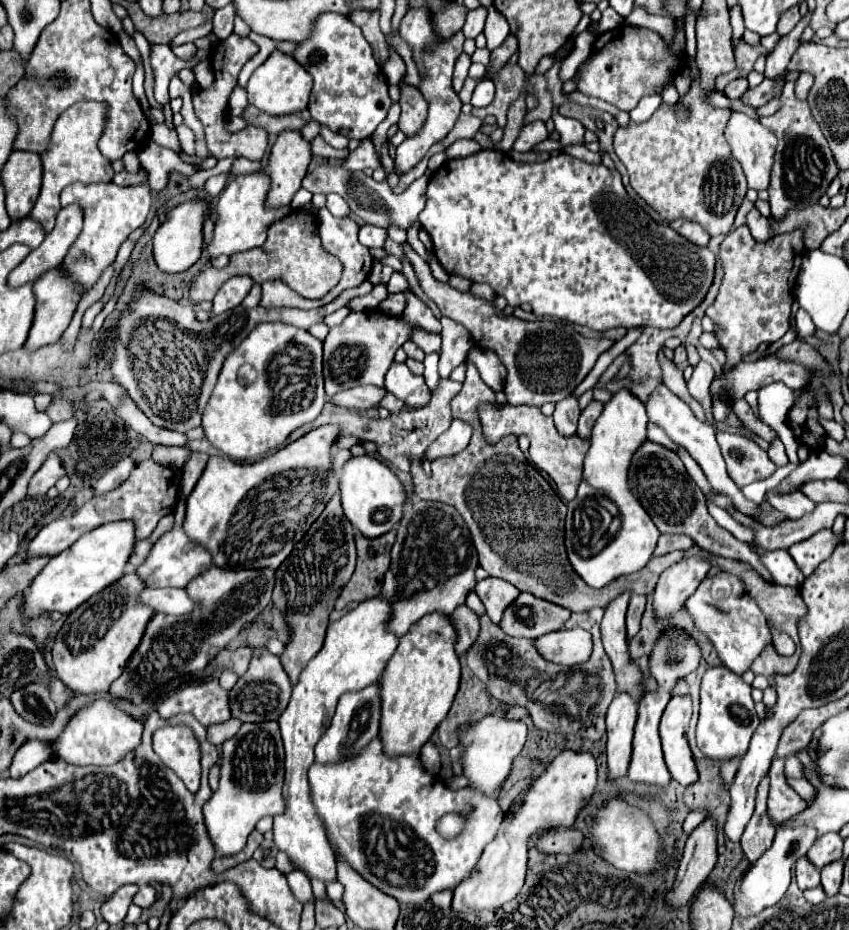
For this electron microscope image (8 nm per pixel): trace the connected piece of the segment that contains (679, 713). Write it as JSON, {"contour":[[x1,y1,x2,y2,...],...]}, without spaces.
{"contour":[[673,695,665,713,661,717,661,743,665,753,665,763,671,777,687,787,697,781,697,767,693,753,689,749,685,731,692,715,692,701,689,695]]}

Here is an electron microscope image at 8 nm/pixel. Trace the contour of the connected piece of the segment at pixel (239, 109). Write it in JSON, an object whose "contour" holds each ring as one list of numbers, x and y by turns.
{"contour":[[237,84,229,98,228,114,230,116,240,117,248,105,246,89]]}

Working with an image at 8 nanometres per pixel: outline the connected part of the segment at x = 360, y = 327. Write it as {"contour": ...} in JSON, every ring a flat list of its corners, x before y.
{"contour":[[405,293,407,297,407,309,401,317,393,317,387,313,381,313,377,309,363,311,363,313,349,313,345,321,333,329,329,329,325,341,323,341,323,377,325,377,325,393,327,397,333,397,339,391,345,391,349,387,357,387,363,383,371,383,375,387,383,387,385,373,389,365,393,363,395,351,409,341,409,333,413,329,423,329,427,333,439,333,441,323,433,315,433,311,417,299,413,293]]}

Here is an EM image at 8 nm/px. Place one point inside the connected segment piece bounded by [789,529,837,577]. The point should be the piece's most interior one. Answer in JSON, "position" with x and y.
{"position":[807,554]}

